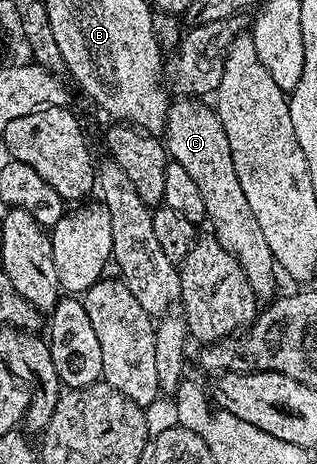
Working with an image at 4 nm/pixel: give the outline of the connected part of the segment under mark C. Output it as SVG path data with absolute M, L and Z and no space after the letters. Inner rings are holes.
M198 98L175 99L166 111L164 145L169 159L184 166L184 170L188 170L192 177L192 182L200 186L206 220L214 223L213 236L224 246L224 250L228 250L228 254L236 258L236 262L240 262L240 270L248 274L248 282L259 301L273 301L276 296L274 287L278 284L274 277L276 261L264 238L264 230L260 230L260 222L256 222L256 214L252 214L252 206L248 206L244 190L240 190L240 178L236 178L228 134L224 134L224 126L217 111Z

